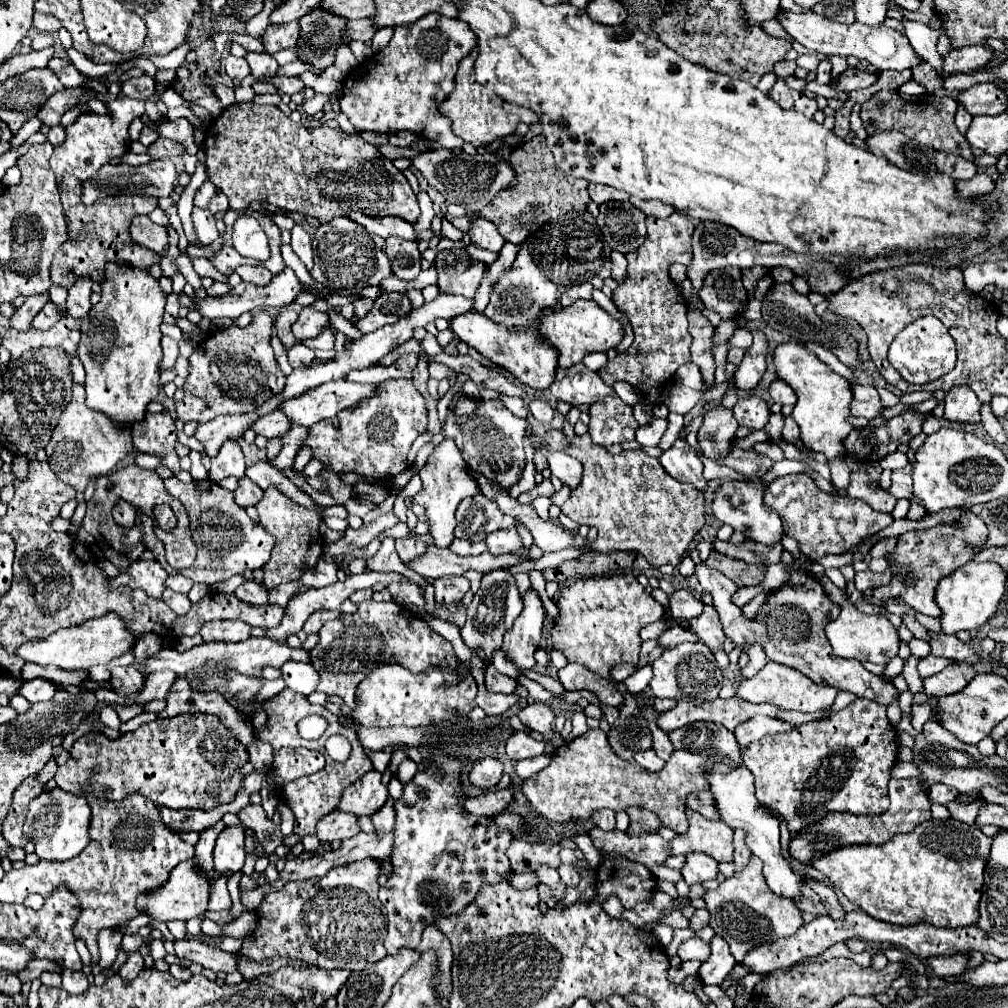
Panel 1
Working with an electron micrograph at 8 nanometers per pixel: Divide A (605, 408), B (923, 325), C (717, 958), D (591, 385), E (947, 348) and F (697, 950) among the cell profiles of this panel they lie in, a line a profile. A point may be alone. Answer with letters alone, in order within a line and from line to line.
A
B E
C
D
F

